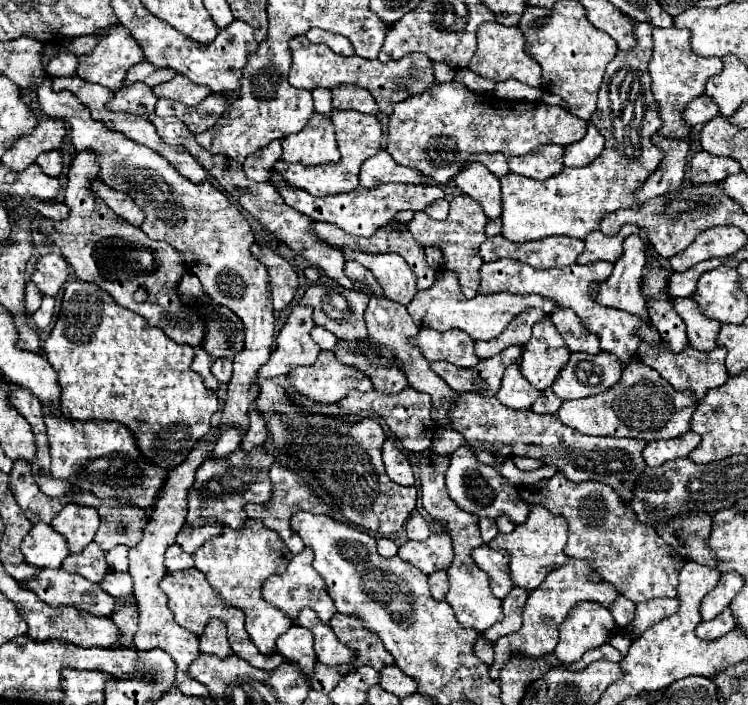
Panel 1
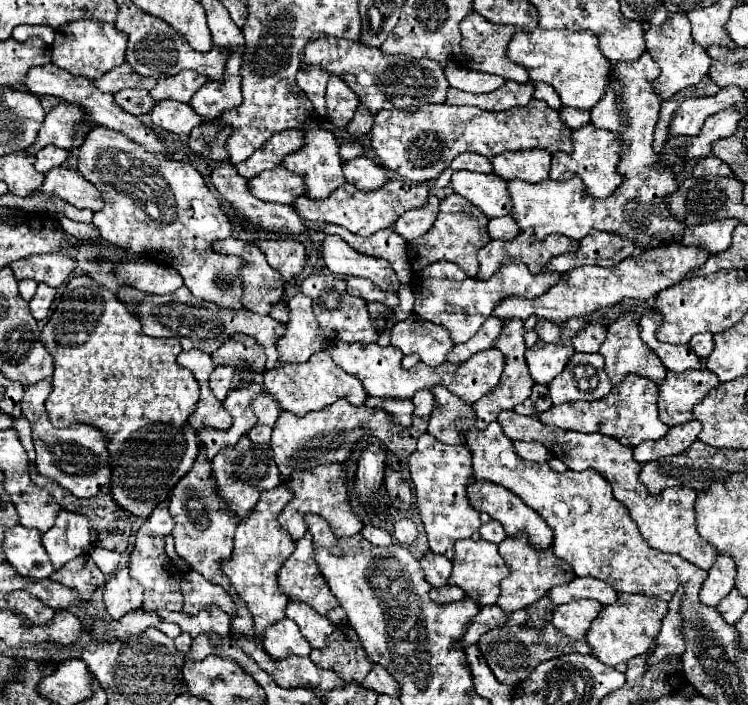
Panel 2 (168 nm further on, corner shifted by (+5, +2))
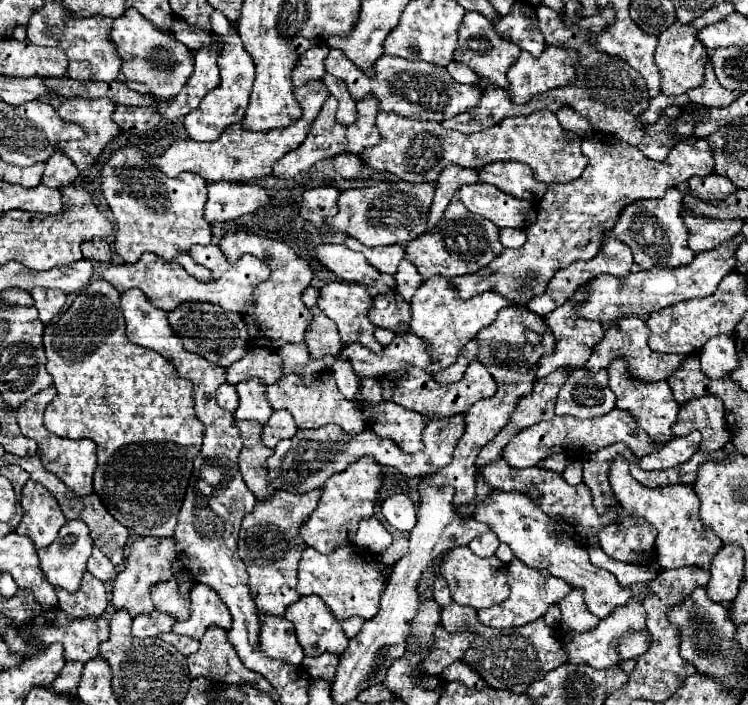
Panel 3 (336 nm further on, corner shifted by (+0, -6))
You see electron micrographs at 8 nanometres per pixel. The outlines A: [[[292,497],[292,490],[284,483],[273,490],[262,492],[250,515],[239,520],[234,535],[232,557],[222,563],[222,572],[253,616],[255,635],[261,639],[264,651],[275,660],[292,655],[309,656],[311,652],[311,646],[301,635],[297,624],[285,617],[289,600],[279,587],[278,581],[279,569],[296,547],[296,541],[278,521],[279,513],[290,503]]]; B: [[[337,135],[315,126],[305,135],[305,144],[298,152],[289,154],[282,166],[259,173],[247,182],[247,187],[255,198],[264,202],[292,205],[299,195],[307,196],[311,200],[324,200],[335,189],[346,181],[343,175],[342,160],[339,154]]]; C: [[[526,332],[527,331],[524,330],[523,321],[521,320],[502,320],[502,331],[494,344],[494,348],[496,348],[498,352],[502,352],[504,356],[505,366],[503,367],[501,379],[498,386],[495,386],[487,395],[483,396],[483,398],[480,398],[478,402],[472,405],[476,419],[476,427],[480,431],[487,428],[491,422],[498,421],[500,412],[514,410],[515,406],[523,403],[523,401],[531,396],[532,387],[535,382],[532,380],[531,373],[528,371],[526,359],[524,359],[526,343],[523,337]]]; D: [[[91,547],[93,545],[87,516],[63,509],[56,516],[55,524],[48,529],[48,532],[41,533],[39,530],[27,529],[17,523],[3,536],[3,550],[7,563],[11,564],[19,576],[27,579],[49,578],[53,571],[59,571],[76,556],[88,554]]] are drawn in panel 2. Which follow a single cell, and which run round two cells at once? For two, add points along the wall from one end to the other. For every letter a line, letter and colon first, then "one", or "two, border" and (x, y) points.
A: two, border (285, 618), (274, 621), (259, 638)
B: two, border (282, 164), (292, 173), (296, 173), (303, 181), (305, 186), (304, 194)
C: one
D: two, border (42, 533), (42, 547), (54, 570)

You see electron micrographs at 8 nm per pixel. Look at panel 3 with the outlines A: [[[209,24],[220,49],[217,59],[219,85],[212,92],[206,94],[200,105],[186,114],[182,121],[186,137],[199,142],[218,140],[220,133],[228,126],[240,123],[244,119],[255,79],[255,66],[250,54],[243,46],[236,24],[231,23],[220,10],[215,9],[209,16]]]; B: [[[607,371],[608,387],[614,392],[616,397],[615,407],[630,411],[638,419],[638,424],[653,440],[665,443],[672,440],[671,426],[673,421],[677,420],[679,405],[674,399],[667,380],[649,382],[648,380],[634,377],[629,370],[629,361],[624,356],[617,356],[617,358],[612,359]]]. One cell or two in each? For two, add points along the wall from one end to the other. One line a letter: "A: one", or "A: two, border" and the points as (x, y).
A: one
B: one

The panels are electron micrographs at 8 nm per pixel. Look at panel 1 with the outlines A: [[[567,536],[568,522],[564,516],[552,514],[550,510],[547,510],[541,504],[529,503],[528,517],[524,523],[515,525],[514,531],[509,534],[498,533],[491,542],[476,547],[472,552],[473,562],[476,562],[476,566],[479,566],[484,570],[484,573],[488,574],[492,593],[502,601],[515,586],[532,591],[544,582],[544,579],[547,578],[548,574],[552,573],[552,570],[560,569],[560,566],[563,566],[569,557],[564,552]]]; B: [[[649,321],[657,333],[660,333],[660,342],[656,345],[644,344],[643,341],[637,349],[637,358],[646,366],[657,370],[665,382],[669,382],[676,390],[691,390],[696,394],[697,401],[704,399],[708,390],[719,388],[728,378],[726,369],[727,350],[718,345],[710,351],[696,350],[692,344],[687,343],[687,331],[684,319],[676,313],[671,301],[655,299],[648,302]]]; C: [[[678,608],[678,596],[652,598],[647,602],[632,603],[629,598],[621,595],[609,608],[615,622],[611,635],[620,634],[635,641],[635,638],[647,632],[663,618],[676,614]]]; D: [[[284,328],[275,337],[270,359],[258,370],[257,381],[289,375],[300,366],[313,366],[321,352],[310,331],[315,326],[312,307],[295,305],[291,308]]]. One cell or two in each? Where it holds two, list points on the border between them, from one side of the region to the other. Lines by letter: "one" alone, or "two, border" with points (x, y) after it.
A: two, border (486, 545), (503, 549), (508, 555), (508, 576), (514, 587)
B: two, border (661, 339), (673, 352), (680, 352), (687, 343)
C: two, border (636, 603), (631, 624), (625, 627), (615, 626)
D: one

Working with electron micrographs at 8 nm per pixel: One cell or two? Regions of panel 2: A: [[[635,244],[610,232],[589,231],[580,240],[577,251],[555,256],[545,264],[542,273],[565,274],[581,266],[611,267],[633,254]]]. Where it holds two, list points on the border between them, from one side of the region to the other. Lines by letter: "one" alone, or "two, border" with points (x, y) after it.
A: one

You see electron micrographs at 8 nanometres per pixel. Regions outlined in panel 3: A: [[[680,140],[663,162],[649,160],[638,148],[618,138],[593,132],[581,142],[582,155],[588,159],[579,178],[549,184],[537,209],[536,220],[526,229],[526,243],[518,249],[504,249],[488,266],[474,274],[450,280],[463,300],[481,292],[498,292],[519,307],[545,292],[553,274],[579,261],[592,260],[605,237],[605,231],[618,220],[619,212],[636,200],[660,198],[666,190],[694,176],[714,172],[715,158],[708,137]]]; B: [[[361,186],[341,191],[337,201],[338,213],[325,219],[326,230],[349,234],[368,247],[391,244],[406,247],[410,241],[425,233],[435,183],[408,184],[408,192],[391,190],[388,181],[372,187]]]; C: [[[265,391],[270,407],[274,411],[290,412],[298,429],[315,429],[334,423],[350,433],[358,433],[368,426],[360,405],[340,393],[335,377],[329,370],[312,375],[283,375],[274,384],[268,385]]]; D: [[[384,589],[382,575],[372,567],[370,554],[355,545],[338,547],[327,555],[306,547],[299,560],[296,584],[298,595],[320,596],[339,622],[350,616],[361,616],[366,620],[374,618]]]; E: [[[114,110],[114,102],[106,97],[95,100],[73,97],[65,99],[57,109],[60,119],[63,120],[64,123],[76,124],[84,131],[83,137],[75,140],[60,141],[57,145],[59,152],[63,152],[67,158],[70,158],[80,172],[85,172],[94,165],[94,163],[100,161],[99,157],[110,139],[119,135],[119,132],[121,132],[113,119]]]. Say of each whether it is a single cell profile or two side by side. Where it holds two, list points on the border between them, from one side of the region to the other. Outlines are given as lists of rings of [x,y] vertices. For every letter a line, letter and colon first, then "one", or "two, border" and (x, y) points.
A: one
B: one
C: one
D: one
E: one

